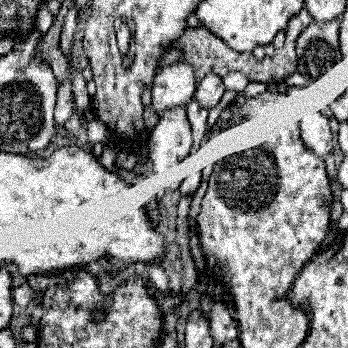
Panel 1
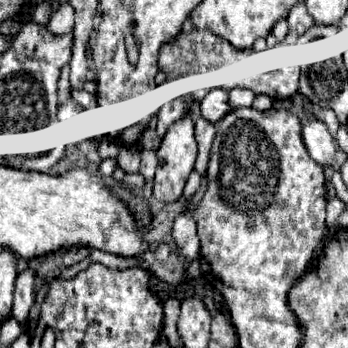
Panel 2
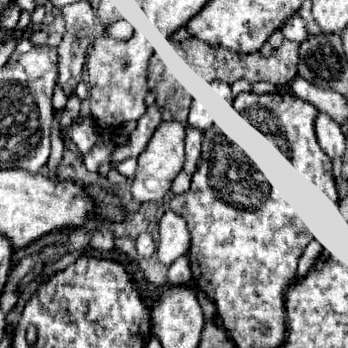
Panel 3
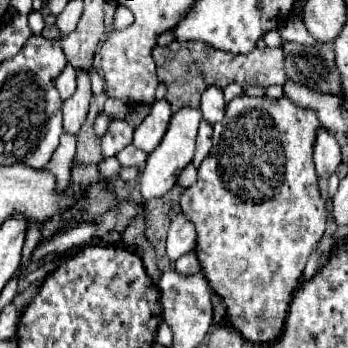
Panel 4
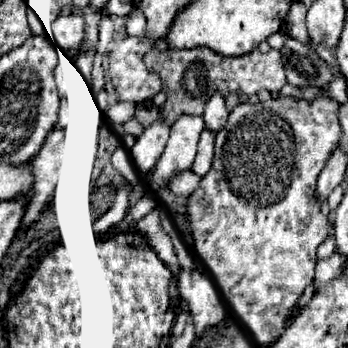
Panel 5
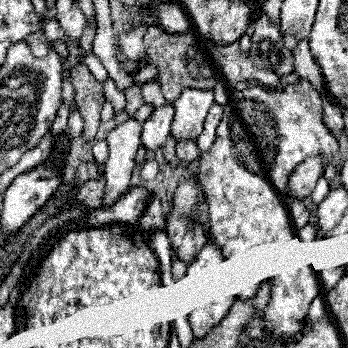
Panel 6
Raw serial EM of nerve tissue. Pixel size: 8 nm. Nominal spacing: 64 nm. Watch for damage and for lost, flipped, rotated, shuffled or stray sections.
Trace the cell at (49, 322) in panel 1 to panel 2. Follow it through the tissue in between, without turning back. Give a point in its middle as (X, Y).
(105, 319)

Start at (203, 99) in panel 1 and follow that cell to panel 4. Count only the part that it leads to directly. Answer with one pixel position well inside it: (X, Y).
(213, 106)

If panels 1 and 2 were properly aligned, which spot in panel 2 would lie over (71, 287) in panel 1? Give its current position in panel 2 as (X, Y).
(68, 286)

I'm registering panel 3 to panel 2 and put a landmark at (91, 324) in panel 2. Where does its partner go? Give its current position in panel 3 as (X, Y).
(77, 328)

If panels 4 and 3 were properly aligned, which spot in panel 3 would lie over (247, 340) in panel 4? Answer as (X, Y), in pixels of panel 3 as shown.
(242, 344)

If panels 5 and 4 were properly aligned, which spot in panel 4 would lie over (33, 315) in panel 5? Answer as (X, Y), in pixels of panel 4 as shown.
(42, 318)

